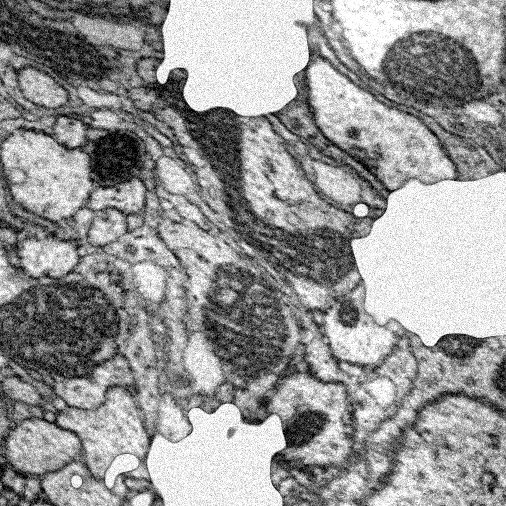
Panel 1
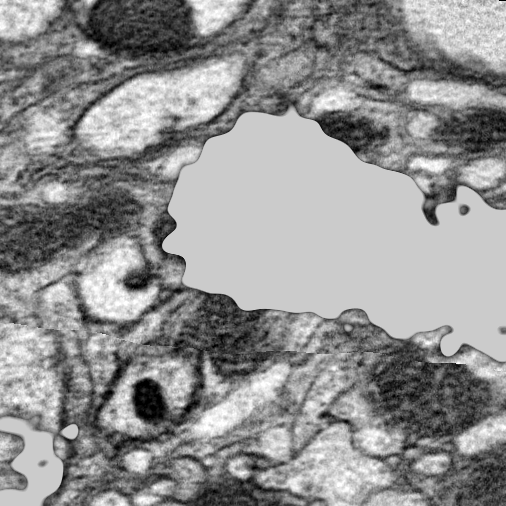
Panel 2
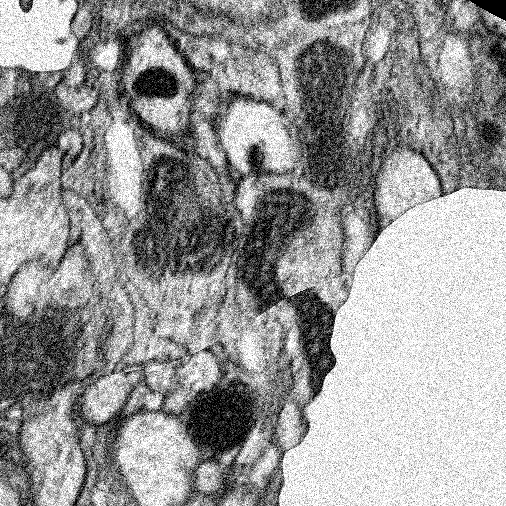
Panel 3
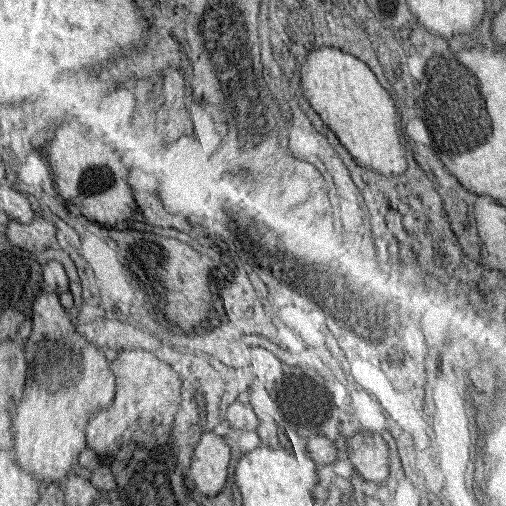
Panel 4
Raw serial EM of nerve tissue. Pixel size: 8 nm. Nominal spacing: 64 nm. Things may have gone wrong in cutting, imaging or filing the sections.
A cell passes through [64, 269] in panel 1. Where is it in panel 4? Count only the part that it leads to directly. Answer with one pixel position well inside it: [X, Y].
[211, 457]

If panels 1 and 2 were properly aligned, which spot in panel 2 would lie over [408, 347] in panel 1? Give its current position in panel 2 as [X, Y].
[58, 279]

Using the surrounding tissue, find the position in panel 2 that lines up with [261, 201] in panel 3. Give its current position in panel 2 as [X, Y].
[179, 265]

